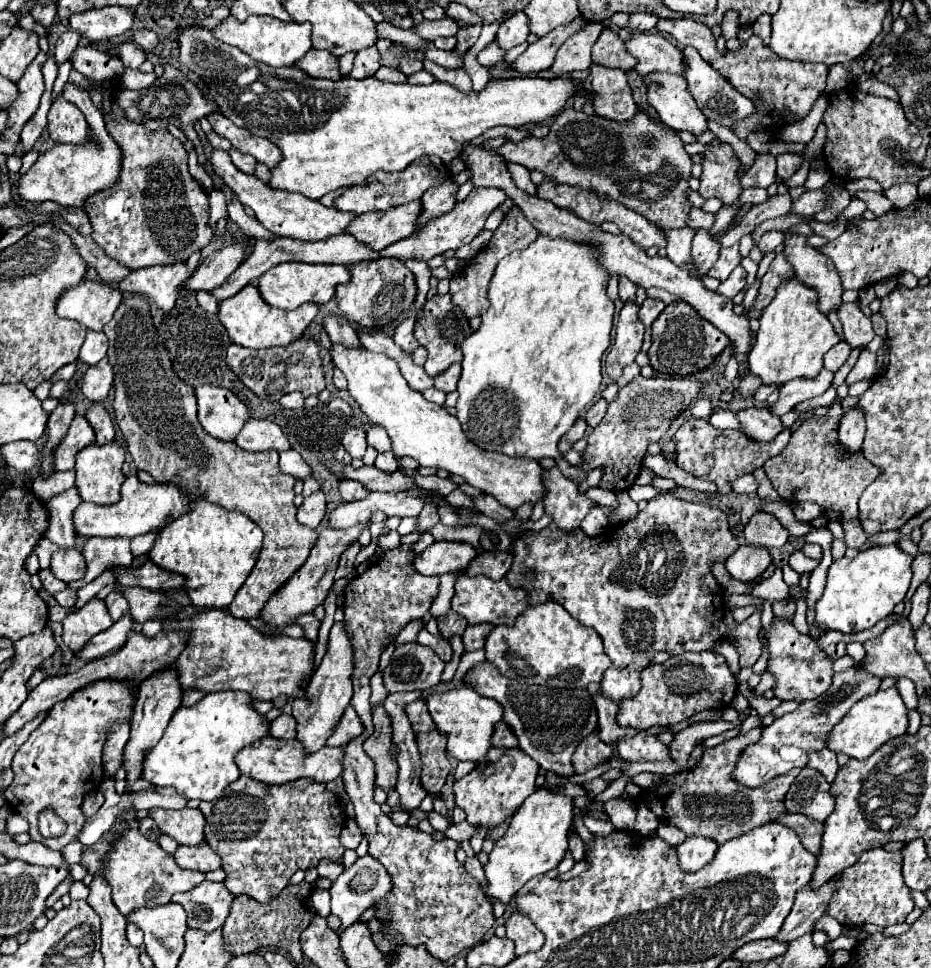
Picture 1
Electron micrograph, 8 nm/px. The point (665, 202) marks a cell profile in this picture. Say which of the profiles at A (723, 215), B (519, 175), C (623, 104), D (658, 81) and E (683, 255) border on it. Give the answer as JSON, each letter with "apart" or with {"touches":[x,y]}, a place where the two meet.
{"A":"apart","B":{"touches":[520,164]},"C":{"touches":[613,120]},"D":{"touches":[668,126]},"E":{"touches":[674,228]}}

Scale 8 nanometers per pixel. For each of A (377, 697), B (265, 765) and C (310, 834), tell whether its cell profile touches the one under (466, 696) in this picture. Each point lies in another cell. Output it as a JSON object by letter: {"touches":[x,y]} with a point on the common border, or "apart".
{"A":"apart","B":"apart","C":"apart"}

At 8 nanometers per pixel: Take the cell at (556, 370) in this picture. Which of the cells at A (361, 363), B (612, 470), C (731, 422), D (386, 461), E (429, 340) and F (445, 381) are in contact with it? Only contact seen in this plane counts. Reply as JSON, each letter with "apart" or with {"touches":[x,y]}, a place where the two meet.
{"A":{"touches":[487,448]},"B":{"touches":[581,470]},"C":"apart","D":"apart","E":{"touches":[461,346]},"F":{"touches":[459,376]}}

